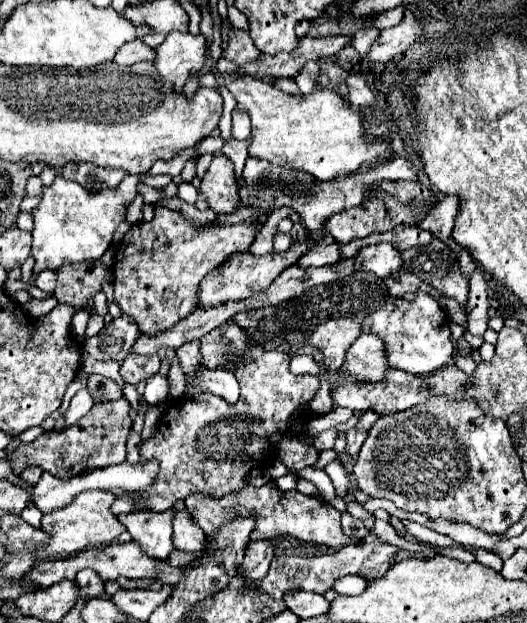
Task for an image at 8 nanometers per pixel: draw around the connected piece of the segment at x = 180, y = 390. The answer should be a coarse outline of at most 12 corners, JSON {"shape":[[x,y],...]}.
{"shape":[[177,356],[171,362],[167,380],[169,394],[183,398],[185,372],[181,370]]}

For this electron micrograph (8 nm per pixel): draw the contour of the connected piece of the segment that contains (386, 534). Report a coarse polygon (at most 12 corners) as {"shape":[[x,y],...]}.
{"shape":[[377,520],[372,533],[388,544],[412,553],[423,552],[428,559],[433,549],[410,543],[399,537],[390,523]]}

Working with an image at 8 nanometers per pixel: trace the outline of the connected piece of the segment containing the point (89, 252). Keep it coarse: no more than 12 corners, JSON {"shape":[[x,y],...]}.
{"shape":[[57,176],[33,212],[35,274],[99,260],[139,178]]}

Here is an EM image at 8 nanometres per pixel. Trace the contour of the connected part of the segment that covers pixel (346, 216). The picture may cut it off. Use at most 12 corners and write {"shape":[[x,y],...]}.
{"shape":[[419,182],[373,186],[321,230],[337,242],[415,224],[433,200]]}

